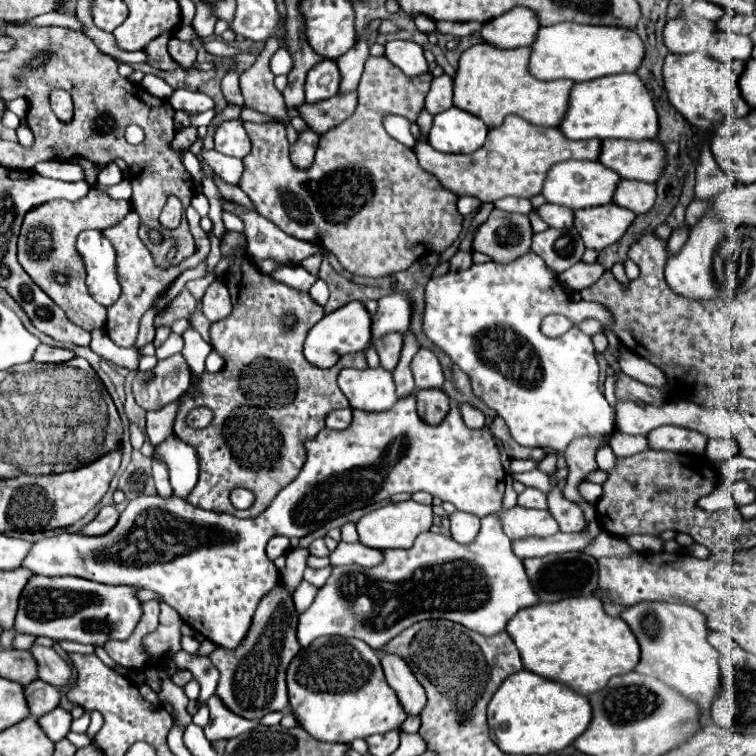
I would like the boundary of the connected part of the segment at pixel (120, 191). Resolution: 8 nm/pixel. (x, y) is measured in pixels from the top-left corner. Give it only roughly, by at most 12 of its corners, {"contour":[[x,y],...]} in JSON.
{"contour":[[130,181],[118,185],[92,183],[96,191],[110,195],[112,199],[130,199]]}

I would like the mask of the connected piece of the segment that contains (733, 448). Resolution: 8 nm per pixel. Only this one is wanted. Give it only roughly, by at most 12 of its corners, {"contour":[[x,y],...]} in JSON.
{"contour":[[732,439],[708,440],[705,456],[726,461],[738,455]]}

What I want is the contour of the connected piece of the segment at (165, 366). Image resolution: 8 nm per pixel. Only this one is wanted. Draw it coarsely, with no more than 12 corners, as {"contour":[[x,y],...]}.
{"contour":[[182,353],[132,383],[136,403],[158,411],[176,401],[192,375]]}

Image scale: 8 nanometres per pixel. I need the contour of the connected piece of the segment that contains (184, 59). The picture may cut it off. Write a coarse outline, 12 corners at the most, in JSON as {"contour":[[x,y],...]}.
{"contour":[[170,39],[168,51],[180,67],[190,69],[196,49],[190,43]]}

